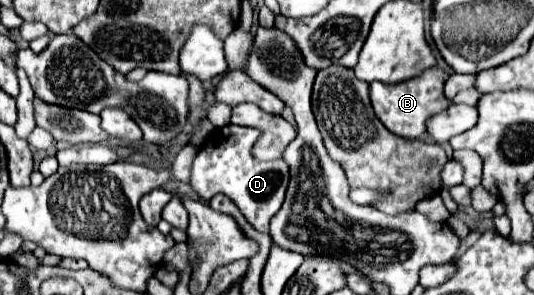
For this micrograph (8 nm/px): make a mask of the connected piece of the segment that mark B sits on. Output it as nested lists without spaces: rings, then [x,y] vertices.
[[[432,67],[426,69],[420,77],[396,85],[386,85],[380,81],[370,83],[370,101],[376,117],[388,131],[406,139],[420,139],[426,133],[426,121],[450,105],[442,89],[444,89],[444,71],[440,67]]]

